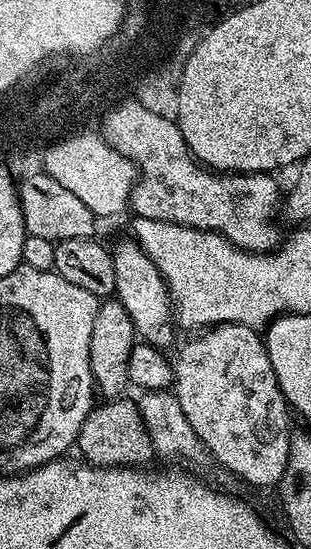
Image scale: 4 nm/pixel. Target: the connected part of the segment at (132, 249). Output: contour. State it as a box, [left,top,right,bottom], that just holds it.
[111,238,177,350]

